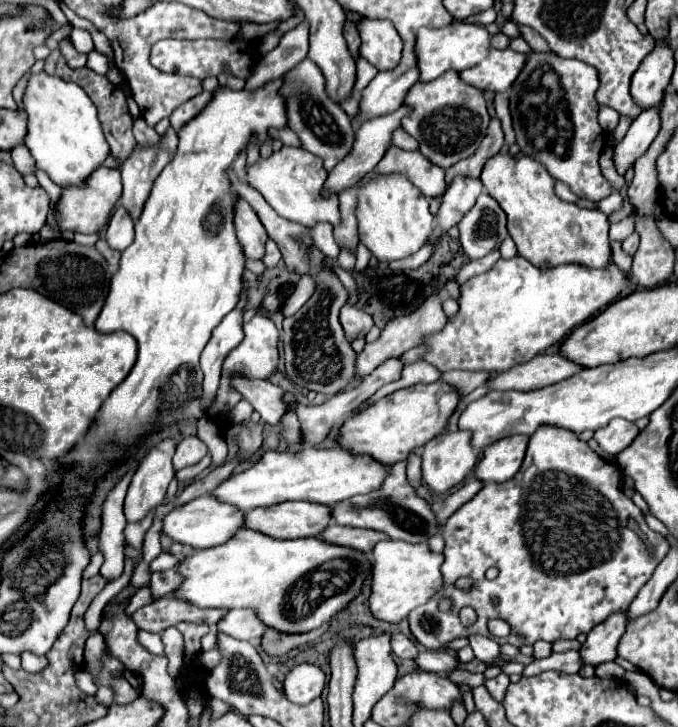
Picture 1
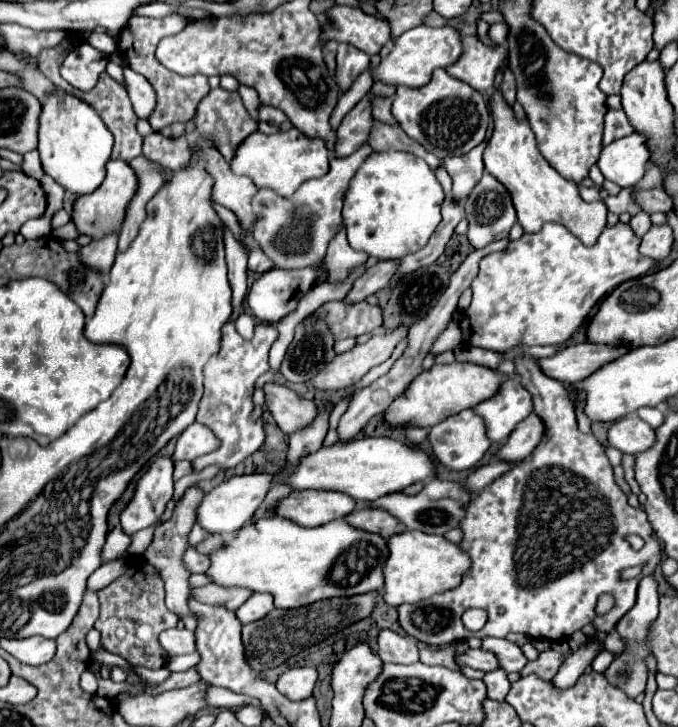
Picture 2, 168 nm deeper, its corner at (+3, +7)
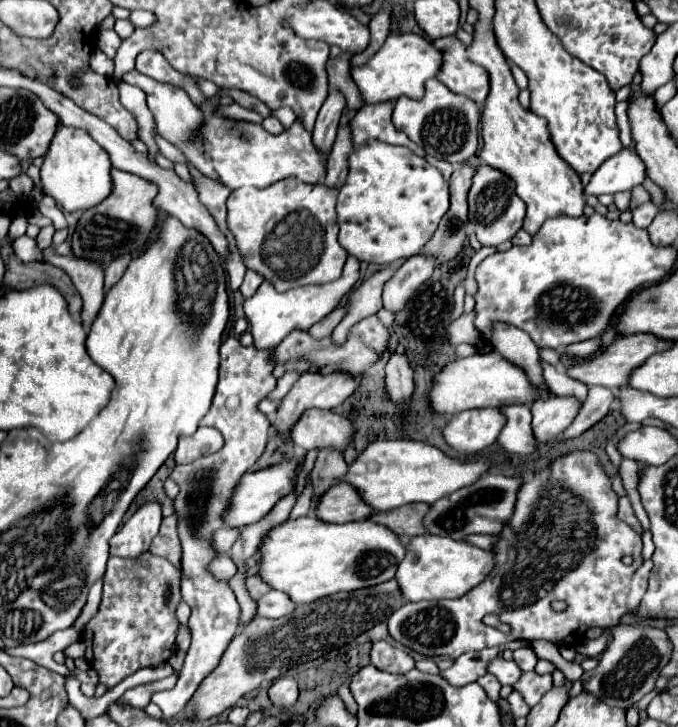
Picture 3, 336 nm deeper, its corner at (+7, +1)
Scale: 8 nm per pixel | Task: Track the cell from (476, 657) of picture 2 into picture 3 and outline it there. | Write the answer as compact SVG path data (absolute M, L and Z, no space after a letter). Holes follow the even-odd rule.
M496 657L488 663L488 673L492 673L502 685L514 685L522 675L522 671L514 661L506 661L502 657Z

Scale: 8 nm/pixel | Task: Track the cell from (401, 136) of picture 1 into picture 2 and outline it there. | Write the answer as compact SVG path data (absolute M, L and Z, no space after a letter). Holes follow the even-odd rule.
M372 95L370 97L370 103L372 103L372 113L374 113L374 119L380 119L384 123L396 123L392 113L390 113L390 105L392 105L392 97L380 97L380 95Z

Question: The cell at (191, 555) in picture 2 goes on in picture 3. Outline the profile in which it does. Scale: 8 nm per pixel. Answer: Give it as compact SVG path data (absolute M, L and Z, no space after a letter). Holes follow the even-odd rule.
M214 557L210 563L208 563L208 573L212 573L216 579L224 579L228 581L232 575L236 574L236 565L230 557Z

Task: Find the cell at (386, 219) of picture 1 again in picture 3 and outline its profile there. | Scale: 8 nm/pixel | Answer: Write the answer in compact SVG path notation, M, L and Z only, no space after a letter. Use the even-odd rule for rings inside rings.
M382 141L356 147L348 167L350 173L336 203L340 245L358 261L376 265L390 265L420 253L450 205L448 183L442 173L410 149L384 145Z

